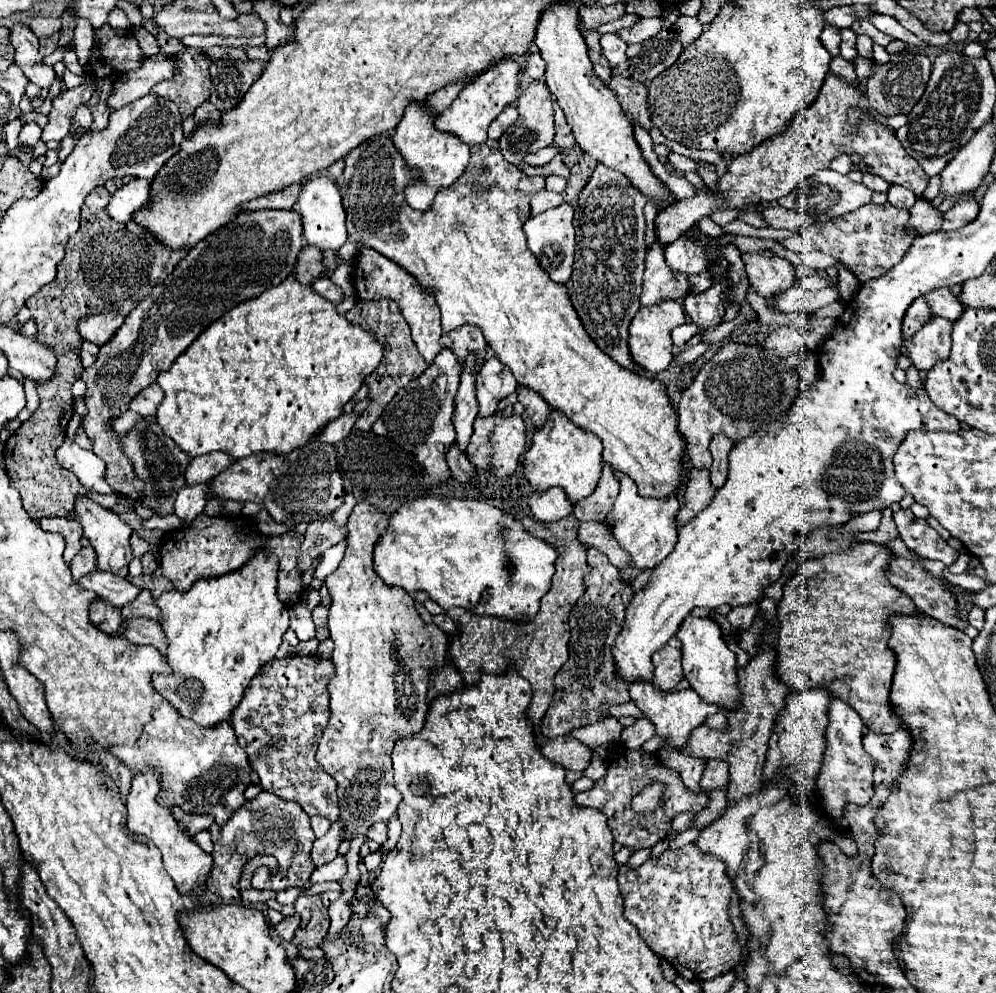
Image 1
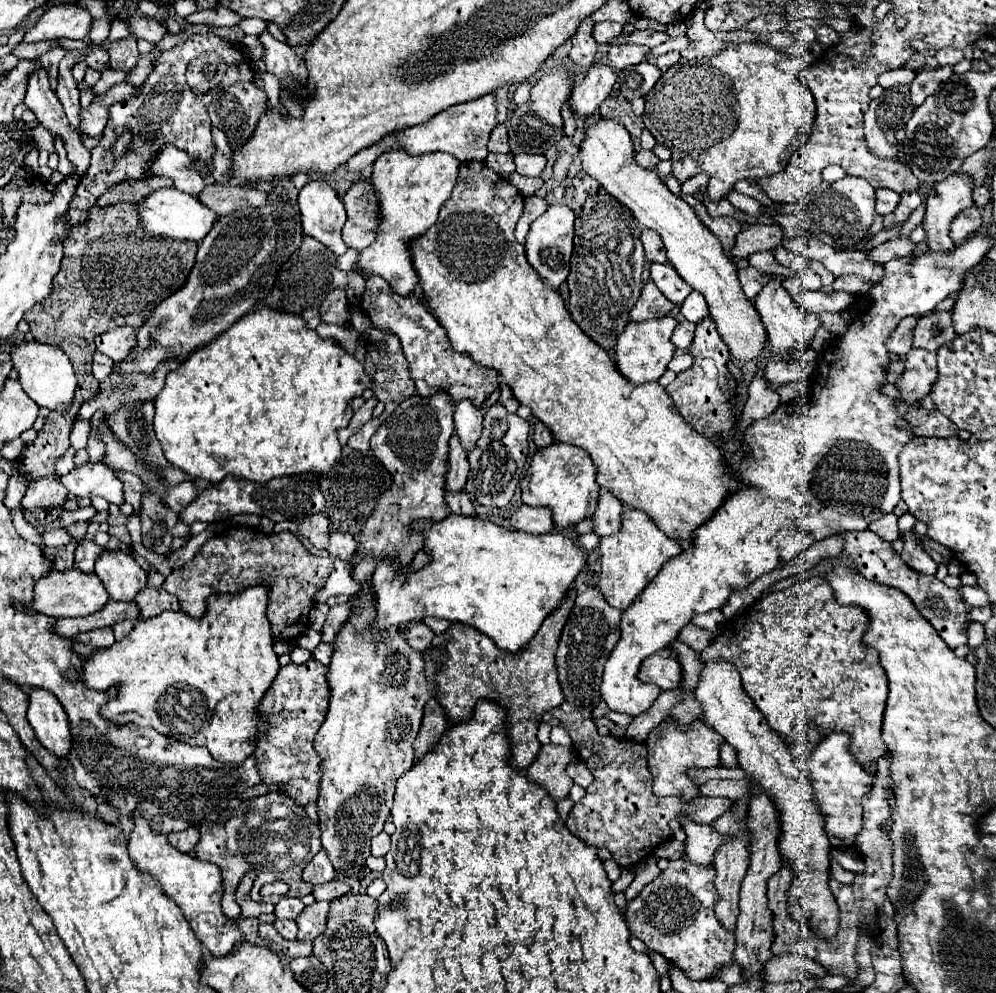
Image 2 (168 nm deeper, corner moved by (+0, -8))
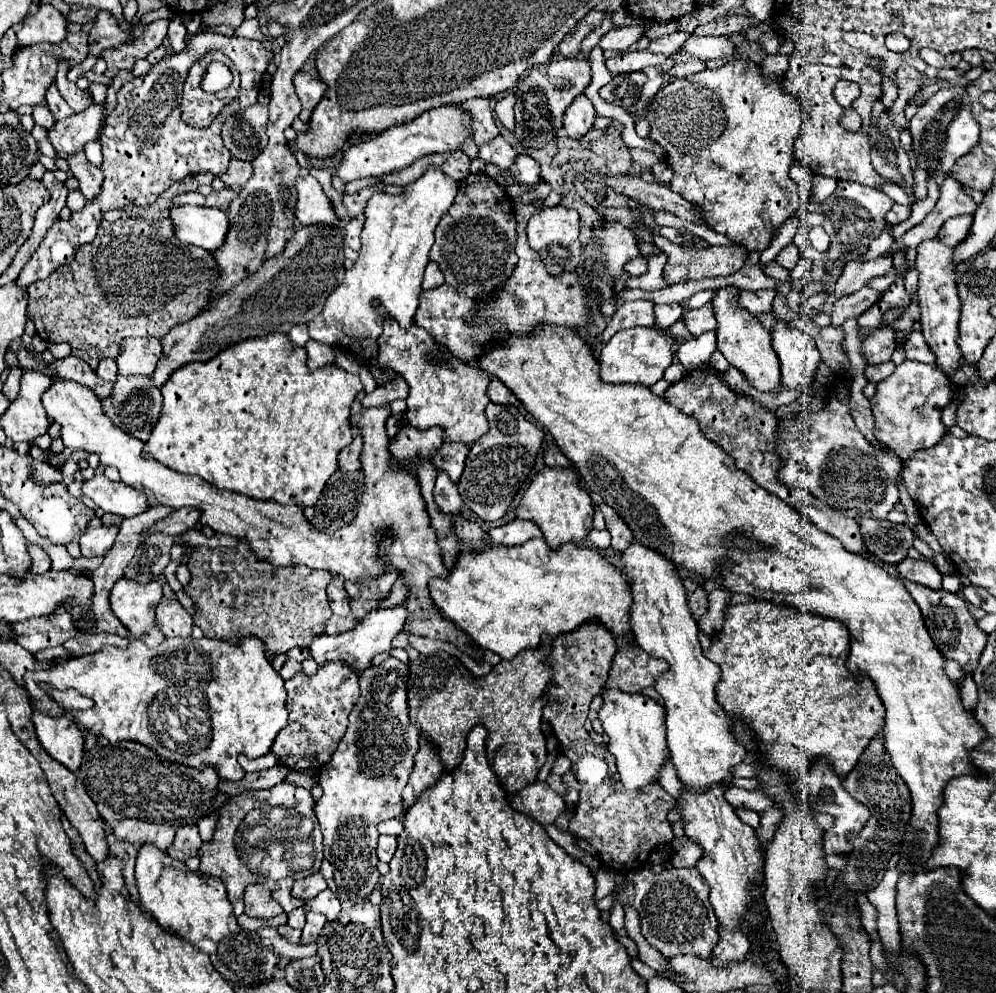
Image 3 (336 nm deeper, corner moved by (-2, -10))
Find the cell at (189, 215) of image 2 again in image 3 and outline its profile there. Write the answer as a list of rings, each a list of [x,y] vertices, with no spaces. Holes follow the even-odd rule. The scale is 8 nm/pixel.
[[[172,206],[170,220],[176,240],[180,240],[182,244],[206,248],[208,252],[216,250],[224,242],[224,236],[228,232],[226,212],[216,208]]]

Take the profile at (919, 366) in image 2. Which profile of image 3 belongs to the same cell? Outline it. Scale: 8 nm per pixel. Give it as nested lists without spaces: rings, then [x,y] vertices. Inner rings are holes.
[[[904,360],[896,366],[892,376],[878,382],[876,396],[870,398],[872,414],[876,418],[874,436],[906,460],[912,452],[934,446],[946,434],[946,426],[940,416],[942,408],[950,404],[950,400],[952,392],[948,388],[948,376],[936,368],[936,364]]]

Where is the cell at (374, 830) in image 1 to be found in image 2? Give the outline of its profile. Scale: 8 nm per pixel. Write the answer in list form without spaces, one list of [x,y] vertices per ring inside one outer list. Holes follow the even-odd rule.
[[[380,832],[372,840],[372,856],[386,856],[388,850],[390,850],[390,836],[386,832]]]

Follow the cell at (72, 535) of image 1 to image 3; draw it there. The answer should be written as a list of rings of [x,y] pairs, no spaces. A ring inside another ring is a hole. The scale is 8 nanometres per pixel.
[[[28,542],[28,552],[30,552],[30,556],[32,556],[32,568],[30,568],[32,574],[44,574],[44,572],[50,570],[52,562],[50,562],[48,554],[46,554],[40,546]]]

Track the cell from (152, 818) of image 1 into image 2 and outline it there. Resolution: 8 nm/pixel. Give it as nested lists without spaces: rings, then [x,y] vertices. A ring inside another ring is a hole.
[[[138,812],[134,818],[134,830],[128,840],[128,852],[130,852],[134,866],[140,872],[150,874],[154,880],[158,880],[164,894],[178,904],[178,908],[182,910],[190,928],[194,930],[198,940],[204,944],[204,948],[208,948],[208,952],[212,956],[222,958],[222,956],[230,954],[236,946],[242,944],[244,936],[242,936],[240,928],[236,926],[236,922],[232,918],[224,916],[222,906],[220,906],[224,892],[222,892],[222,874],[220,874],[218,866],[200,862],[198,858],[192,858],[188,854],[178,852],[176,848],[170,848],[166,836],[152,832],[150,826],[146,826],[146,820],[142,820],[138,816]]]

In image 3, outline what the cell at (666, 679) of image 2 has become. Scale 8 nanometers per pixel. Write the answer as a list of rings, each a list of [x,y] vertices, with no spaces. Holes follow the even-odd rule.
[[[640,646],[620,648],[612,664],[606,686],[620,688],[624,692],[640,692],[656,684],[656,678],[668,670],[668,664],[660,658],[652,658]]]

